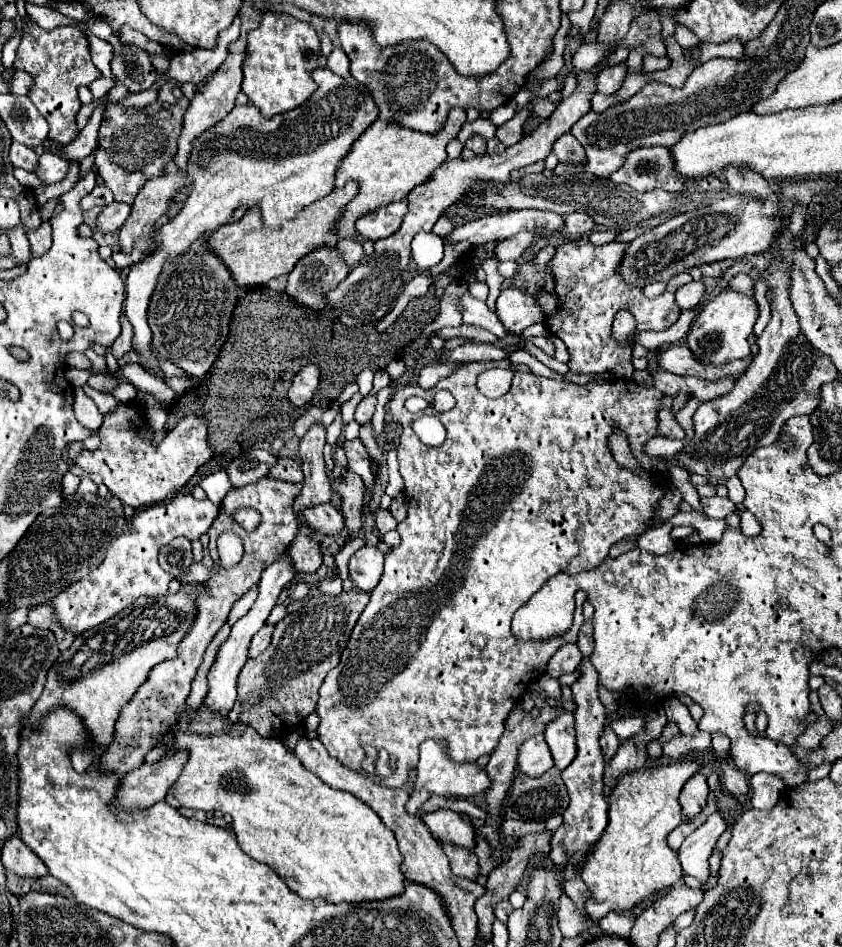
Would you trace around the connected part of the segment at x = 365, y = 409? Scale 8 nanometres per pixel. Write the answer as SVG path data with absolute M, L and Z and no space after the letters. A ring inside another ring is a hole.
M366 396L360 404L358 404L358 408L356 408L356 414L354 414L354 420L358 422L358 424L366 424L366 422L370 422L370 418L372 418L372 414L374 414L374 408L376 408L376 396Z

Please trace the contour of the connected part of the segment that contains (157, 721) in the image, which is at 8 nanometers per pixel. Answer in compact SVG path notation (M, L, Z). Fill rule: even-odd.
M262 478L254 484L248 484L244 488L232 488L226 498L222 500L220 508L256 508L262 516L260 526L254 532L246 532L242 530L226 510L222 510L218 514L218 518L214 520L212 528L208 530L210 536L210 556L214 560L214 564L218 566L218 550L216 550L216 538L220 536L220 532L230 530L234 534L238 534L244 540L244 556L242 560L226 570L218 570L214 572L208 582L204 584L204 592L200 592L200 596L196 598L198 604L198 618L192 626L192 630L184 636L184 640L178 646L178 658L176 660L166 660L162 664L158 664L152 672L148 682L144 682L136 696L132 698L132 702L128 706L124 706L124 710L120 712L120 718L116 722L116 738L114 742L108 746L108 750L100 756L100 760L96 762L102 770L106 768L106 772L118 772L120 776L126 776L130 770L138 768L144 762L146 752L156 746L164 734L168 732L168 728L176 722L178 712L184 708L184 702L190 694L190 684L196 676L198 666L202 664L204 652L208 648L208 644L212 642L212 638L216 636L216 632L226 624L228 614L232 610L232 604L252 586L256 586L260 582L260 574L264 568L268 568L268 564L274 564L290 546L290 542L294 540L296 532L298 532L298 522L296 516L292 512L292 502L294 498L300 494L302 484L290 484L290 482L282 482L282 480L274 480L274 478Z

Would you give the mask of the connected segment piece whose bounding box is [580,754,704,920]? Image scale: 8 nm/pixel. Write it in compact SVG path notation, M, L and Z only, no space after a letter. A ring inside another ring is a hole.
M704 756L676 760L674 764L660 766L656 770L634 770L616 780L608 796L608 826L596 852L588 856L582 866L582 880L588 886L590 896L584 906L592 920L604 918L608 912L632 912L640 902L654 894L684 880L686 886L700 888L701 884L692 876L682 876L676 852L666 844L666 836L682 824L682 812L678 794L682 786L704 768Z

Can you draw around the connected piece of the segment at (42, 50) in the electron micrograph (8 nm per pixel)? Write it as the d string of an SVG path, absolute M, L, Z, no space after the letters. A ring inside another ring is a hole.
M26 16L22 26L22 40L16 48L14 70L26 70L32 76L34 84L30 86L28 96L50 124L50 140L64 146L76 140L80 132L76 126L76 114L82 106L76 88L88 86L102 76L90 60L86 36L72 26L56 26L54 30L42 30L30 16Z

